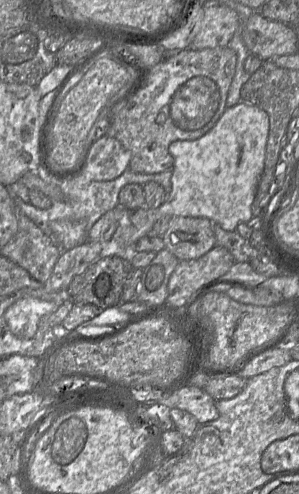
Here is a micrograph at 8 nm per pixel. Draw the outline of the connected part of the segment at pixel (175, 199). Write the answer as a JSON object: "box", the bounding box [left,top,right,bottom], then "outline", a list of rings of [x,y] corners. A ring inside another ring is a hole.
{"box":[112,103,269,255],"outline":[[[242,103],[227,107],[216,124],[197,140],[178,140],[169,145],[169,153],[174,158],[171,184],[172,190],[165,202],[157,209],[149,209],[142,226],[121,223],[112,236],[113,249],[125,255],[135,254],[134,244],[147,236],[154,223],[164,216],[205,217],[218,223],[224,230],[235,231],[239,223],[247,223],[253,217],[252,204],[264,170],[266,144],[269,134],[269,116],[258,106]]]}

